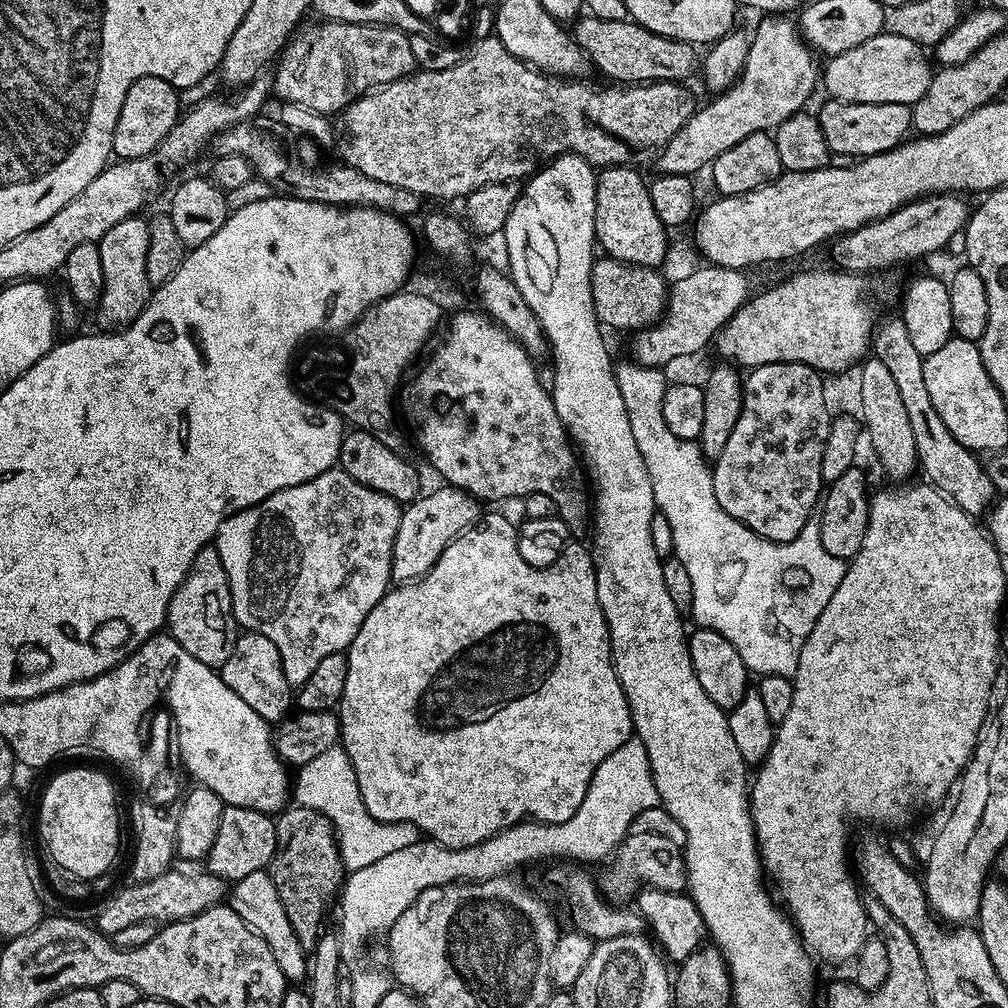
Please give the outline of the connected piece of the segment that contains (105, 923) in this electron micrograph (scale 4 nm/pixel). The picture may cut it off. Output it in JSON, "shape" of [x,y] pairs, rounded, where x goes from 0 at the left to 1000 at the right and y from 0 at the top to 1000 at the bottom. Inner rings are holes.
{"shape":[[[168,863],[155,871],[134,874],[129,879],[115,886],[97,905],[93,912],[96,924],[107,930],[132,918],[133,915],[150,914],[154,917],[171,916],[195,909],[200,903],[210,901],[219,896],[225,886],[223,874],[207,865],[200,865],[192,869]]]}

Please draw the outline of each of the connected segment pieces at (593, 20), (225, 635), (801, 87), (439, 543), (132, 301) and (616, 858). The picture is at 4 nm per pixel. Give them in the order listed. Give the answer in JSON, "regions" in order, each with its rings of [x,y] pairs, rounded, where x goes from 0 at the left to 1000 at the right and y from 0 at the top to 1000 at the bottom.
{"regions":[[[[576,15],[570,21],[569,39],[571,45],[575,47],[579,53],[582,63],[587,63],[599,75],[604,75],[604,80],[610,81],[615,85],[630,85],[632,83],[641,83],[644,81],[679,81],[687,70],[692,67],[692,52],[686,44],[682,44],[680,40],[666,40],[660,36],[649,34],[645,30],[641,30],[636,24],[624,18],[622,20],[614,20],[613,22],[601,22],[601,18],[593,18],[592,16]]],[[[214,543],[196,546],[189,565],[169,593],[165,623],[185,649],[192,649],[192,653],[196,653],[196,657],[204,657],[204,661],[218,665],[228,653],[236,632],[236,620],[230,612],[228,581]]],[[[762,14],[750,28],[750,33],[745,33],[742,41],[742,53],[740,54],[740,65],[736,69],[734,78],[729,79],[718,91],[707,94],[706,100],[699,107],[691,106],[686,117],[665,137],[665,141],[654,155],[650,156],[654,170],[658,173],[677,173],[678,175],[689,176],[690,171],[701,168],[710,160],[712,153],[724,149],[736,137],[744,137],[744,133],[753,131],[765,132],[780,117],[784,117],[789,111],[795,110],[798,103],[806,95],[806,90],[812,87],[812,80],[815,75],[815,67],[810,59],[811,53],[803,48],[802,41],[794,35],[794,29],[789,19],[778,14]]],[[[447,482],[436,483],[414,492],[398,507],[389,547],[389,574],[394,580],[407,579],[422,571],[431,558],[435,558],[438,546],[442,546],[442,542],[467,520],[473,519],[478,511],[477,497],[466,489]]],[[[138,213],[125,216],[121,220],[117,220],[117,224],[105,228],[105,232],[97,239],[99,251],[101,252],[101,280],[103,287],[101,288],[101,296],[99,301],[93,307],[95,317],[100,321],[103,327],[122,327],[128,321],[133,319],[133,315],[137,315],[137,312],[141,312],[141,308],[147,302],[147,295],[153,289],[153,283],[145,276],[145,247],[148,244],[149,230],[147,228],[147,218]]],[[[634,823],[624,825],[619,830],[619,834],[611,840],[603,859],[604,861],[599,865],[599,870],[594,870],[593,880],[596,886],[608,895],[622,894],[619,893],[622,889],[623,892],[630,890],[636,879],[661,883],[662,885],[679,885],[683,879],[683,865],[679,862],[679,846],[676,838],[672,834],[670,837],[665,830],[658,829],[655,825],[634,825]]]]}

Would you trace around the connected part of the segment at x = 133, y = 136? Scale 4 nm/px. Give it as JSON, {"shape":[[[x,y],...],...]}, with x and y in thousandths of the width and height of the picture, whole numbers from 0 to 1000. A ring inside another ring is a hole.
{"shape":[[[137,77],[125,89],[125,98],[121,100],[121,109],[117,109],[117,121],[113,125],[111,155],[115,159],[136,159],[152,151],[169,133],[175,120],[181,114],[179,91],[169,81],[161,77]]]}

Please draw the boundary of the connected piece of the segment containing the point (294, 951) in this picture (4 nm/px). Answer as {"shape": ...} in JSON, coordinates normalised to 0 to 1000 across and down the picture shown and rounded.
{"shape":[[[265,863],[244,867],[244,871],[233,874],[224,889],[226,900],[268,938],[268,946],[272,946],[272,954],[276,954],[276,962],[280,962],[283,973],[298,974],[305,969],[307,945],[296,935],[296,927],[292,927],[292,919],[288,919],[288,911],[284,911],[284,902],[280,900],[280,891],[276,891],[276,882]]]}

